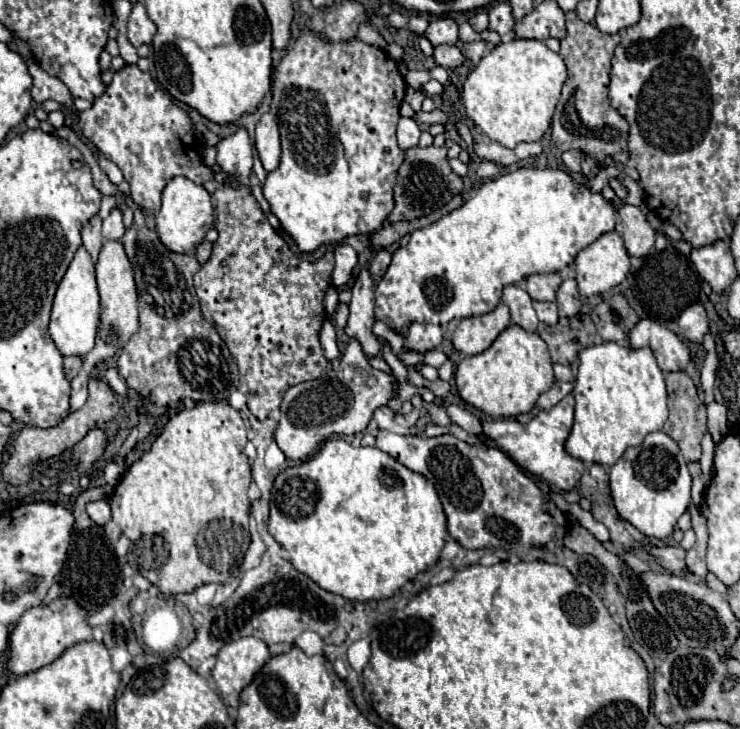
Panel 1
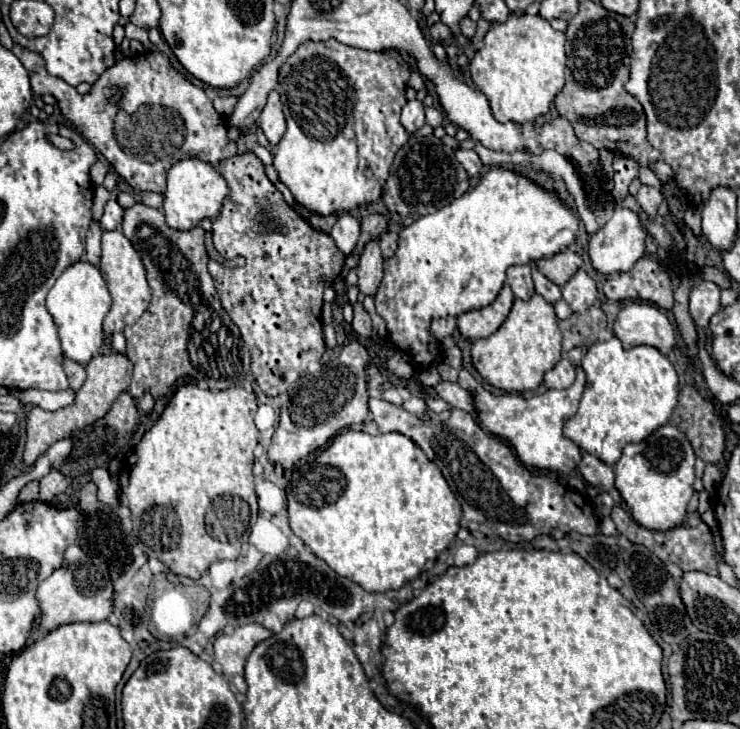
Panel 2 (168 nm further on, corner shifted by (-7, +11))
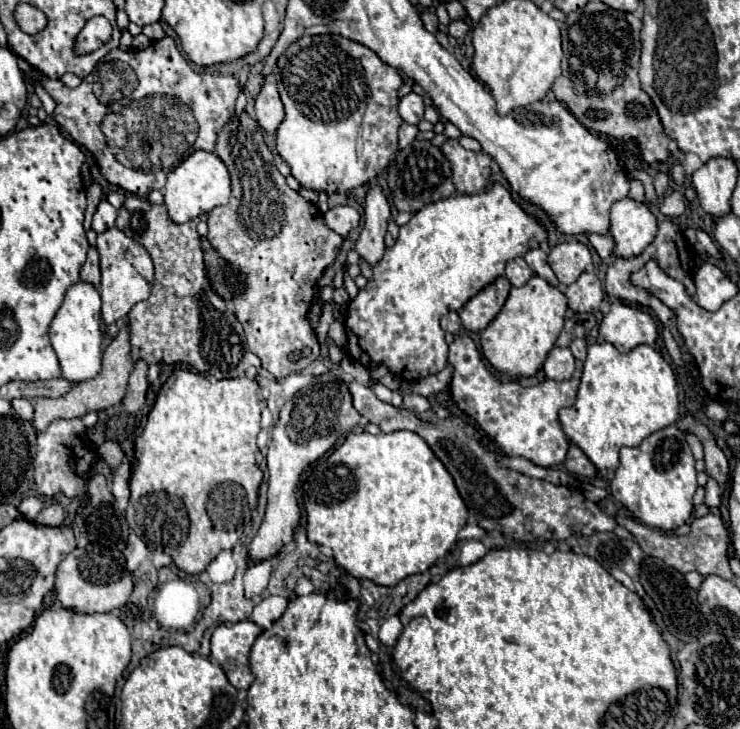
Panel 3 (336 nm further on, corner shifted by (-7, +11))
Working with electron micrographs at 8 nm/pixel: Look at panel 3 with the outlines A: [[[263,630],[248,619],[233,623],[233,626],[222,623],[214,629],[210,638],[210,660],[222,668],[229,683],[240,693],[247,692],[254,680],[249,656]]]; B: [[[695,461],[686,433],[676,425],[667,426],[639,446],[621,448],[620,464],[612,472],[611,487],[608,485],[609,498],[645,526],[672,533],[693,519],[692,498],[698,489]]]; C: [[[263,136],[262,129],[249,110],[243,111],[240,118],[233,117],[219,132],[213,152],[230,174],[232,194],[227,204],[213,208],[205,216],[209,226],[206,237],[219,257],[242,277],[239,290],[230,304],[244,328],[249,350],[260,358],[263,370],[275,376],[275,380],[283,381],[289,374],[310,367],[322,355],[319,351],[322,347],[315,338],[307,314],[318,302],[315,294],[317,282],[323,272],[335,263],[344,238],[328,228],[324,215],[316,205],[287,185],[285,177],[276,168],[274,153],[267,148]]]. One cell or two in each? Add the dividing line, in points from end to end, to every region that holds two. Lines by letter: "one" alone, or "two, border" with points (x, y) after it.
A: one
B: one
C: one

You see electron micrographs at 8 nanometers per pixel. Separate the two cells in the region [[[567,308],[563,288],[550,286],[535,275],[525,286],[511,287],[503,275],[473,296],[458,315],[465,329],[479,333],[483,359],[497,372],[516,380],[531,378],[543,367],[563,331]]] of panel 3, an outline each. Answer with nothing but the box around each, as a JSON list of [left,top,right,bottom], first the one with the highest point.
[[458,277,511,333],[479,276,567,380]]

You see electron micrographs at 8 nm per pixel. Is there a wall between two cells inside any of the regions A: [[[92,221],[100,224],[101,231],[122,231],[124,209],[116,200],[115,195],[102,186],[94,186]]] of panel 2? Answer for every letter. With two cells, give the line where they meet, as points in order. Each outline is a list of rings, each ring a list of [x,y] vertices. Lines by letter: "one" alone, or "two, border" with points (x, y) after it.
A: two, border (113, 195), (104, 204), (104, 210), (98, 222)

